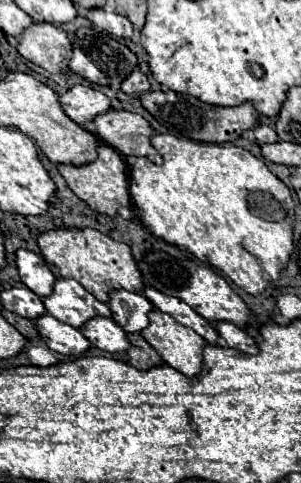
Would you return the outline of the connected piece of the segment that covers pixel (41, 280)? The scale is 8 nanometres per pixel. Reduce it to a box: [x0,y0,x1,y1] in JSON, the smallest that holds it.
[16,250,56,298]

